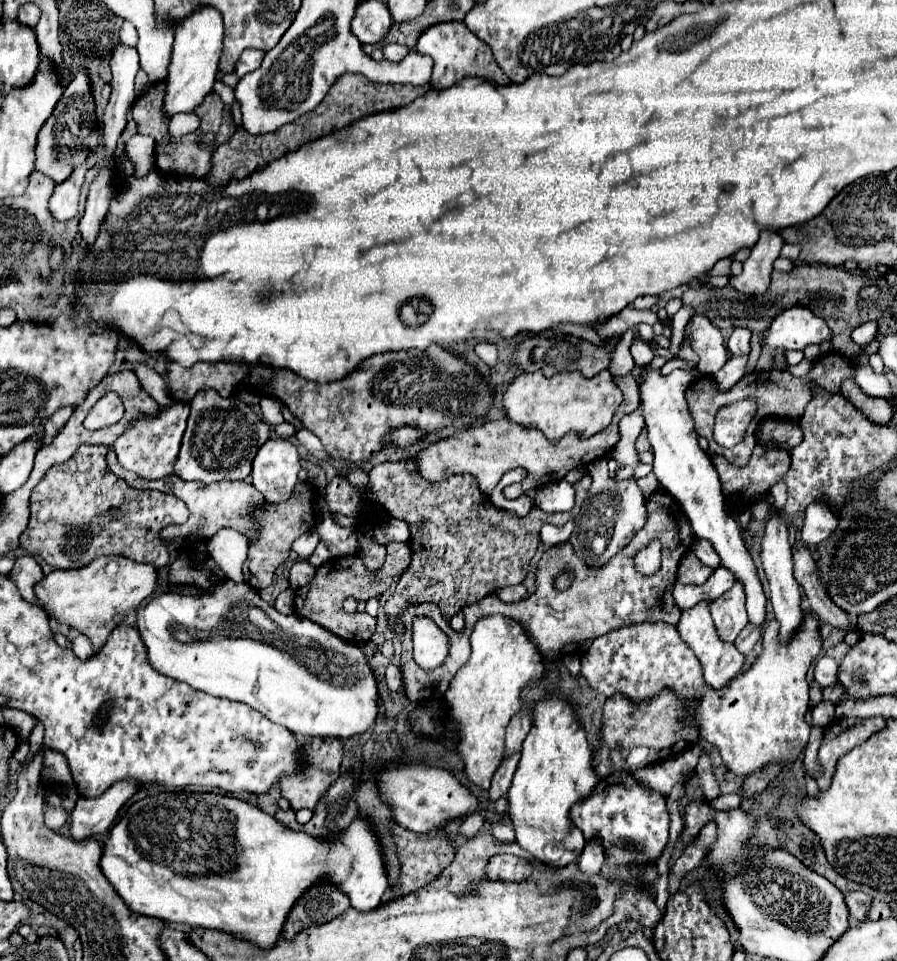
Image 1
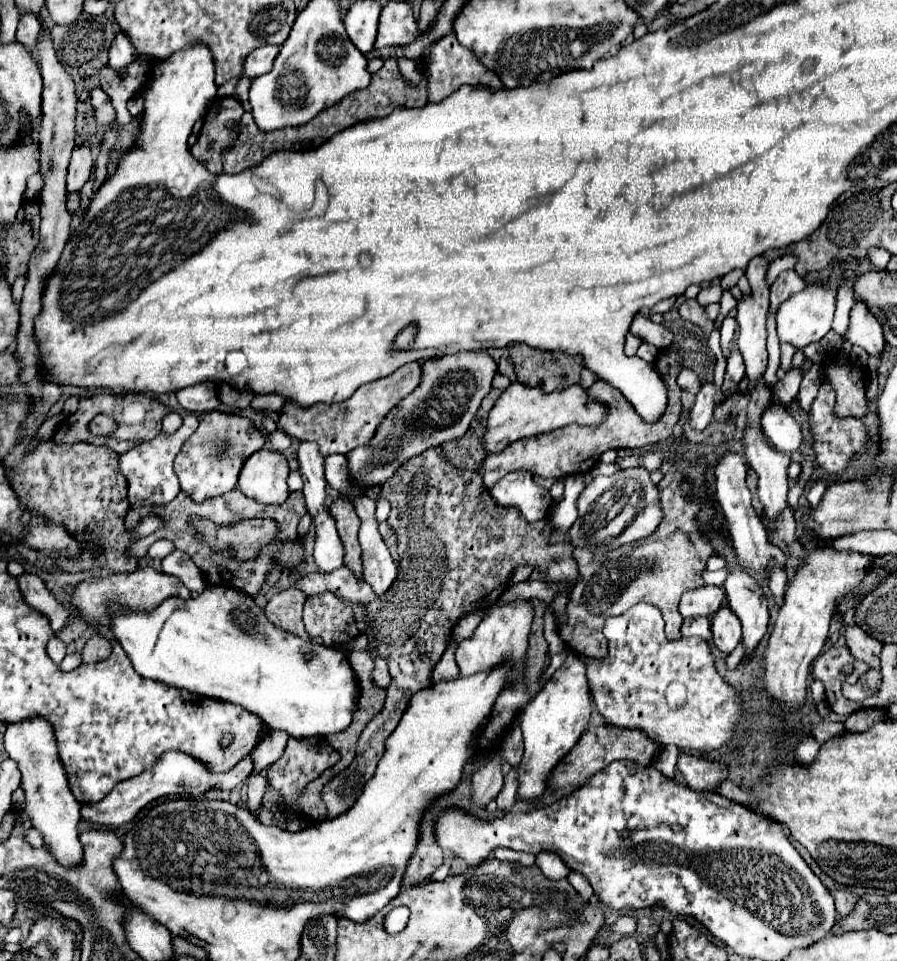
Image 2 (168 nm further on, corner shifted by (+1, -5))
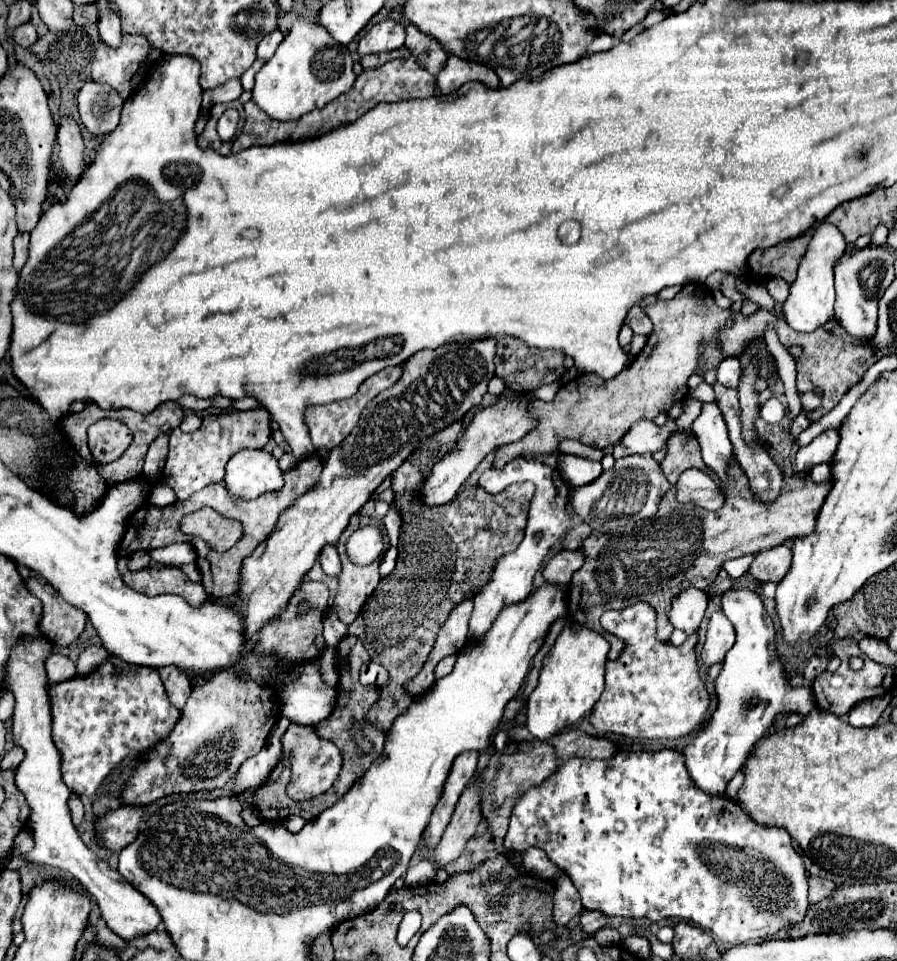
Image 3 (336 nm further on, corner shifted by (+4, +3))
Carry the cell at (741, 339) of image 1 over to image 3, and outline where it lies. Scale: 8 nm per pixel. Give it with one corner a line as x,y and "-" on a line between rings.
726,357
716,369
718,383
722,383
724,387
732,387
732,389
738,389
740,375
742,375
742,367
736,357

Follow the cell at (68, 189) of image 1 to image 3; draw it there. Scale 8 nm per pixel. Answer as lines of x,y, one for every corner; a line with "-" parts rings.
58,117
58,159
62,163
62,171
74,181
84,171
82,157
84,143
78,123
72,117

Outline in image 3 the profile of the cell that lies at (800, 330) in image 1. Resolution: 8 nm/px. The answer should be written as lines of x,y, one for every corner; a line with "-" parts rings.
822,223
814,231
806,253
800,259
798,277
790,285
790,295
782,307
786,321
794,331
814,331
834,317
836,293
834,293
834,271
832,271
832,267
834,267
836,259
844,253
844,249
846,249
846,241
844,241
844,235
840,233
838,227
832,227
830,223

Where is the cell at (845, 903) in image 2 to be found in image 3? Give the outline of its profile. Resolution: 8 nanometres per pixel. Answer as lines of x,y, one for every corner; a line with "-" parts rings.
808,875
808,885
810,885
810,891
808,891
808,901
810,903
820,903
822,899
830,897
832,891
836,889
836,885
832,881
816,877
816,875

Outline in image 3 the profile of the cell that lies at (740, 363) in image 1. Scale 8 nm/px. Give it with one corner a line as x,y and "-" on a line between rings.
668,419
664,427
656,427
652,421
640,421
634,423
626,435
620,439
620,443
614,445
614,459
626,457
626,455
643,454
646,451
656,453
664,447
668,437
676,431
674,419

